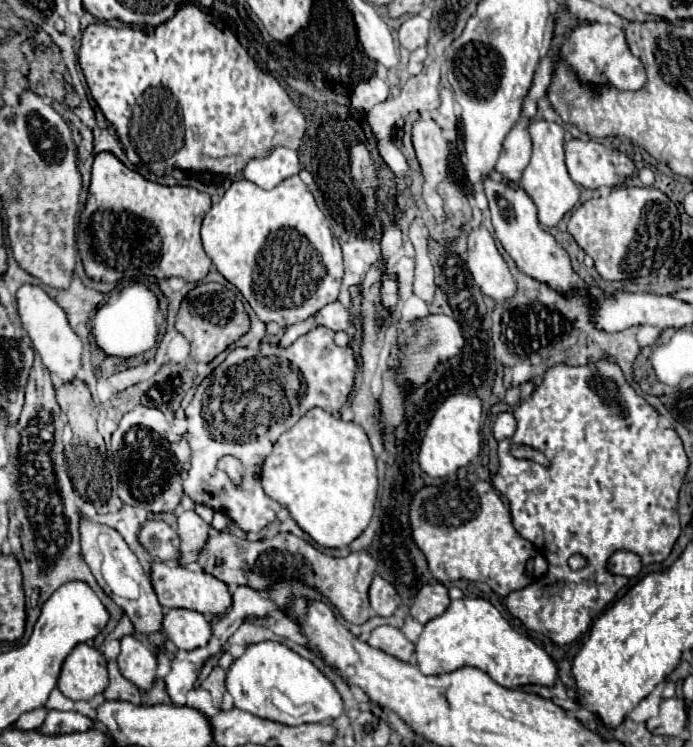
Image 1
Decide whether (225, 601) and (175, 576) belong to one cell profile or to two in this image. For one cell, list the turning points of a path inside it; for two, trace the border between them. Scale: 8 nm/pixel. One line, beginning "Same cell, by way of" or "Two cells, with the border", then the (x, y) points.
Same cell, by way of (218, 594), (203, 584)

